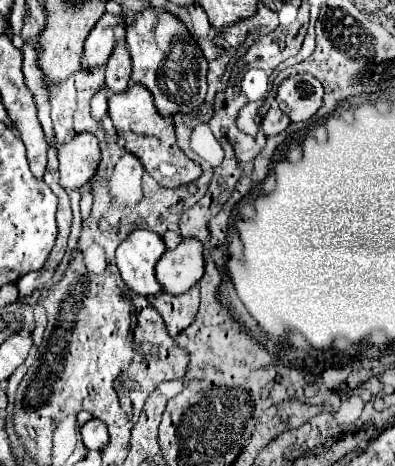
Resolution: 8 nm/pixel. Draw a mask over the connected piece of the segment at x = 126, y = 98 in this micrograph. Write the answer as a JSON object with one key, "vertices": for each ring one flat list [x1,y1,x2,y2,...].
{"vertices":[[130,85,128,91,110,95,108,99,108,115,118,131,118,137,124,139,124,147,140,159,144,169,162,185,162,187,182,187,192,181,196,181,202,175,202,169,198,163,188,159,184,151,176,143,176,131,174,123,160,117,160,113,154,107,152,95,148,95,148,89,140,85]]}

